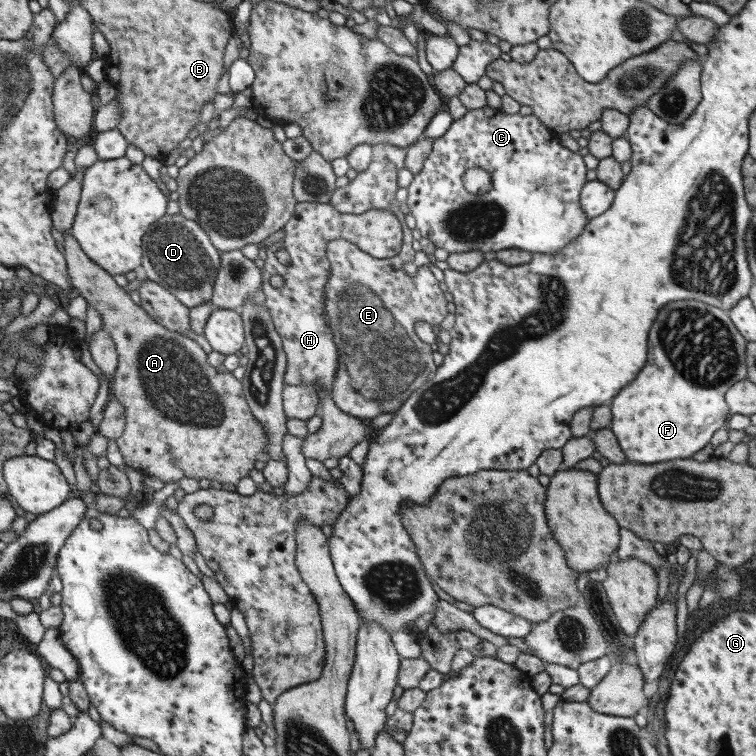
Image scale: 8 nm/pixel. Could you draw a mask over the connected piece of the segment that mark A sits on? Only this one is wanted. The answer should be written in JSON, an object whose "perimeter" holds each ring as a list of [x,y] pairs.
{"perimeter":[[[70,231],[62,232],[64,237],[64,254],[68,267],[69,282],[76,296],[85,299],[87,304],[94,308],[95,312],[99,312],[103,329],[109,334],[111,340],[117,347],[117,359],[119,362],[116,374],[110,381],[110,395],[115,398],[122,406],[125,412],[125,429],[124,432],[115,440],[124,462],[133,469],[141,471],[143,474],[152,474],[156,478],[160,478],[162,482],[177,482],[179,480],[189,478],[199,480],[217,480],[227,488],[233,489],[242,478],[246,478],[250,474],[250,470],[254,468],[256,460],[258,460],[260,452],[267,450],[268,435],[264,425],[253,415],[251,408],[248,406],[246,397],[243,395],[243,388],[240,379],[236,379],[232,373],[218,373],[216,367],[210,366],[206,352],[196,343],[194,339],[186,337],[185,334],[168,330],[164,325],[156,322],[144,308],[132,301],[130,294],[125,292],[123,288],[118,286],[116,281],[109,272],[100,268],[93,260],[90,260],[86,253],[81,249],[78,241],[71,235]]]}

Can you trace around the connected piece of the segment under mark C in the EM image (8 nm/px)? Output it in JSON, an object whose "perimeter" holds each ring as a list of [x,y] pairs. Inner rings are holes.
{"perimeter":[[[486,105],[479,109],[467,110],[466,114],[461,118],[452,121],[450,128],[440,137],[434,139],[432,153],[426,158],[420,172],[414,176],[409,184],[408,197],[405,202],[410,208],[410,214],[416,220],[416,228],[424,238],[428,238],[432,244],[438,248],[444,248],[449,253],[452,252],[468,252],[469,250],[478,250],[485,252],[498,252],[500,250],[514,248],[528,251],[531,253],[542,252],[542,254],[552,254],[561,248],[564,244],[568,244],[574,240],[587,226],[590,218],[585,216],[580,206],[581,188],[586,184],[586,165],[583,157],[578,153],[570,152],[570,150],[561,146],[559,135],[551,131],[534,113],[522,116],[519,113],[507,114],[501,109],[490,108]],[[469,168],[482,168],[490,174],[492,188],[484,194],[472,194],[466,190],[463,185],[463,176]]]}

